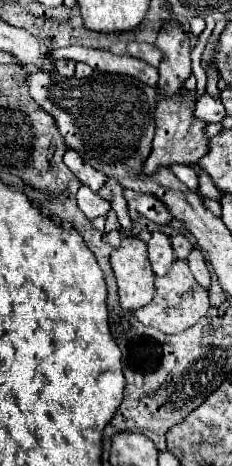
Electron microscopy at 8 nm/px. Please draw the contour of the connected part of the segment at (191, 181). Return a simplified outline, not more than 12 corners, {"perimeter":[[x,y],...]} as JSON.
{"perimeter":[[172,165],[172,173],[190,189],[198,191],[192,167]]}

